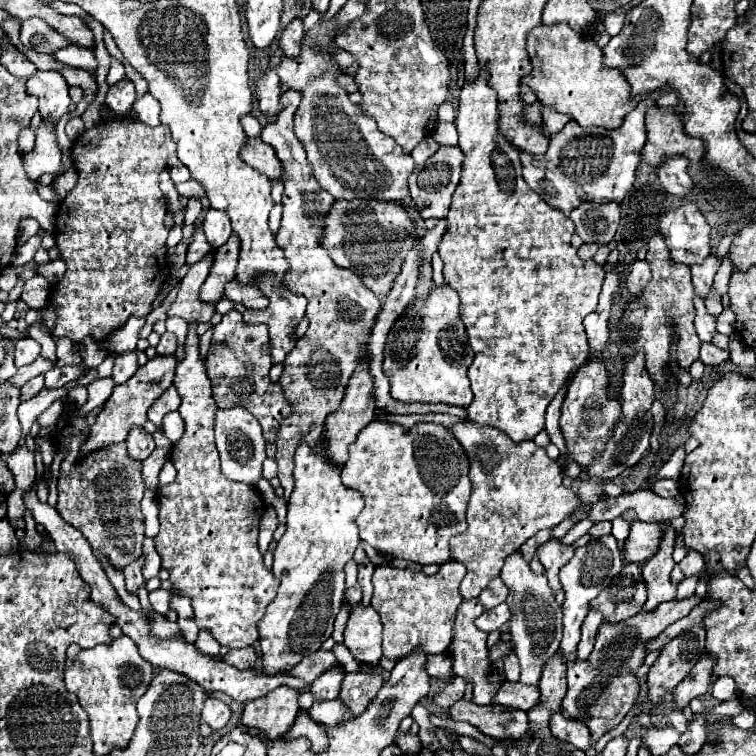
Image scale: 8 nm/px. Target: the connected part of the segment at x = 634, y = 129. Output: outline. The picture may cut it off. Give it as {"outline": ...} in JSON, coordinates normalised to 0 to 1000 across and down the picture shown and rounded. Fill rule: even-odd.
{"outline":[[[866,119],[845,135],[816,172],[769,169],[761,159],[755,159],[742,175],[729,177],[726,198],[718,206],[689,201],[694,241],[700,249],[708,251],[729,275],[739,275],[742,280],[763,275],[771,265],[769,257],[782,267],[821,267],[837,246],[840,225],[848,212],[848,196],[856,185],[853,151],[869,135],[872,124],[874,122]]]}

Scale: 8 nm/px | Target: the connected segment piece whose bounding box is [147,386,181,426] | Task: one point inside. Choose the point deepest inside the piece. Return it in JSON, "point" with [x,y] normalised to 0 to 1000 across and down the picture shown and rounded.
{"point":[222,530]}

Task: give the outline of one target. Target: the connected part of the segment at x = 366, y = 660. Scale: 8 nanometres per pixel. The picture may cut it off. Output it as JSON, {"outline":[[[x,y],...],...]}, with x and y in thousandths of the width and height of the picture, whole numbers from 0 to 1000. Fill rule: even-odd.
{"outline":[[[467,804],[459,831],[456,854],[475,878],[501,881],[504,870],[504,820],[493,804]]]}

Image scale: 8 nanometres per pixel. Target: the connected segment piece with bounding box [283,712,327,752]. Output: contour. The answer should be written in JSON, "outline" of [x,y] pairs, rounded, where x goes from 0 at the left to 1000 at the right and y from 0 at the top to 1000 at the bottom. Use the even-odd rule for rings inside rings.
{"outline":[[[401,942],[401,944],[393,947],[390,960],[388,960],[377,974],[374,974],[374,979],[390,979],[390,976],[396,976],[396,974],[409,976],[411,984],[414,984],[414,992],[417,992],[417,995],[427,995],[427,992],[433,989],[430,960],[414,955],[414,952],[409,950],[406,942]]]}

